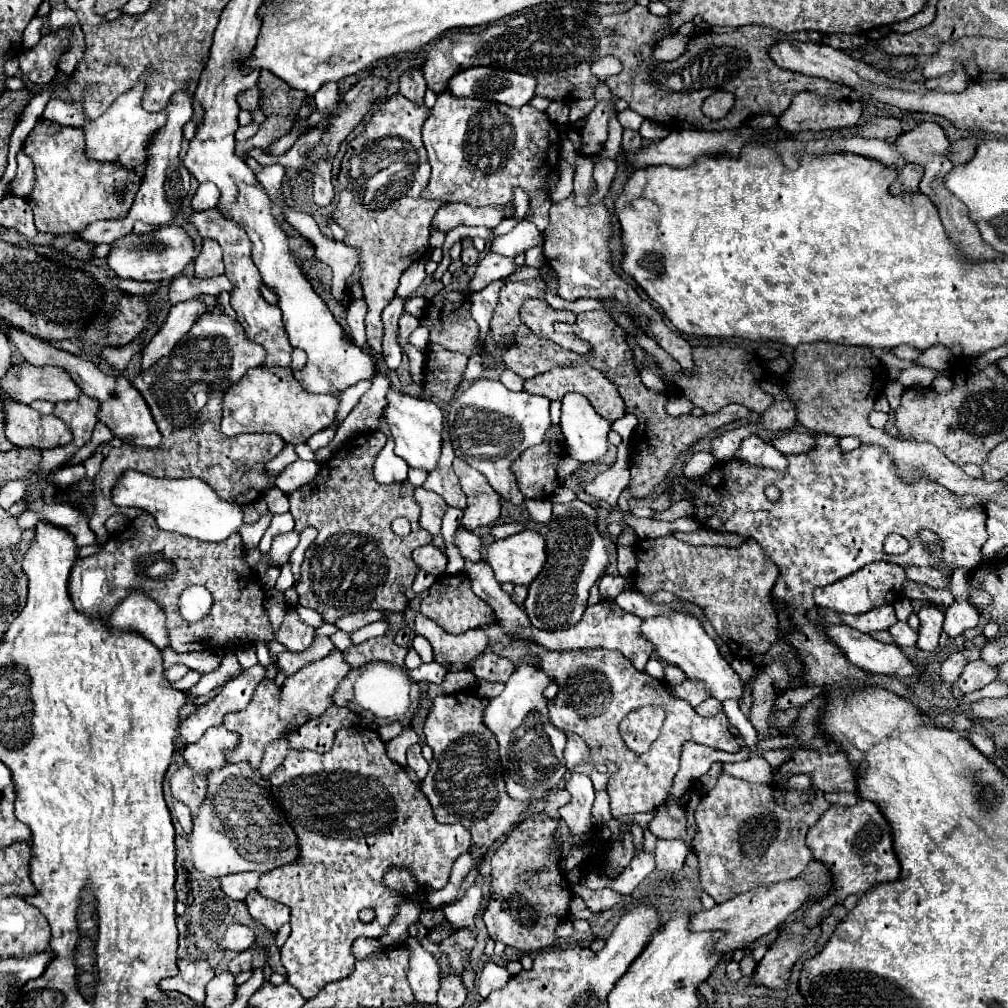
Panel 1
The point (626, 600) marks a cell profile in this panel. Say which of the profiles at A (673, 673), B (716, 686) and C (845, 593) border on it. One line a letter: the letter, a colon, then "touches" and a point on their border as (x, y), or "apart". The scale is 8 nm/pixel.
A: apart
B: touches (664, 612)
C: apart

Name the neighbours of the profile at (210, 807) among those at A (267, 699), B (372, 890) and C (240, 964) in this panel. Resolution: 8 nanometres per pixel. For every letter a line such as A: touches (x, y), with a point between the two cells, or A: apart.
A: touches (246, 761)
B: touches (297, 846)
C: apart

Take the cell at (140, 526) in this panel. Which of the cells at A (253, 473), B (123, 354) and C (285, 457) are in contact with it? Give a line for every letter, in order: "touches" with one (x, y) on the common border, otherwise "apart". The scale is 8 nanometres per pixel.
A: touches (136, 516)
B: apart
C: apart

